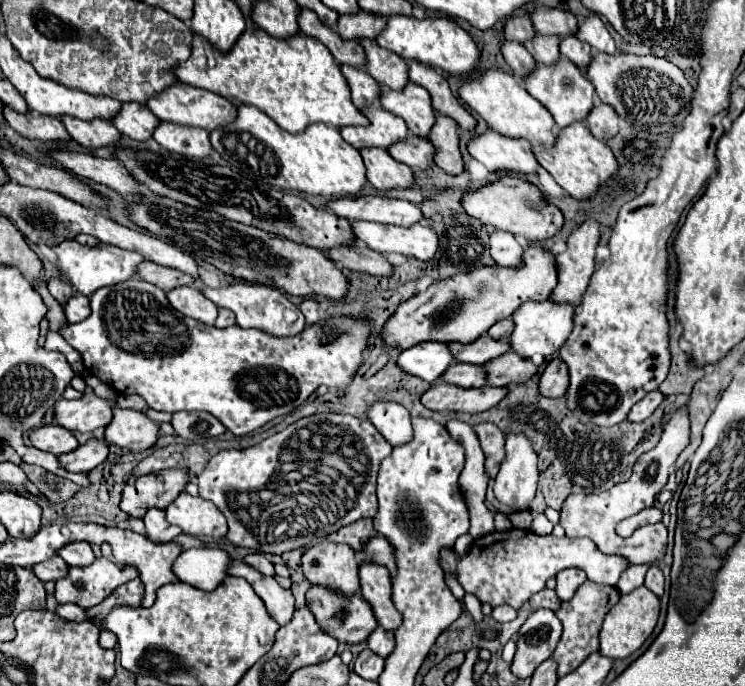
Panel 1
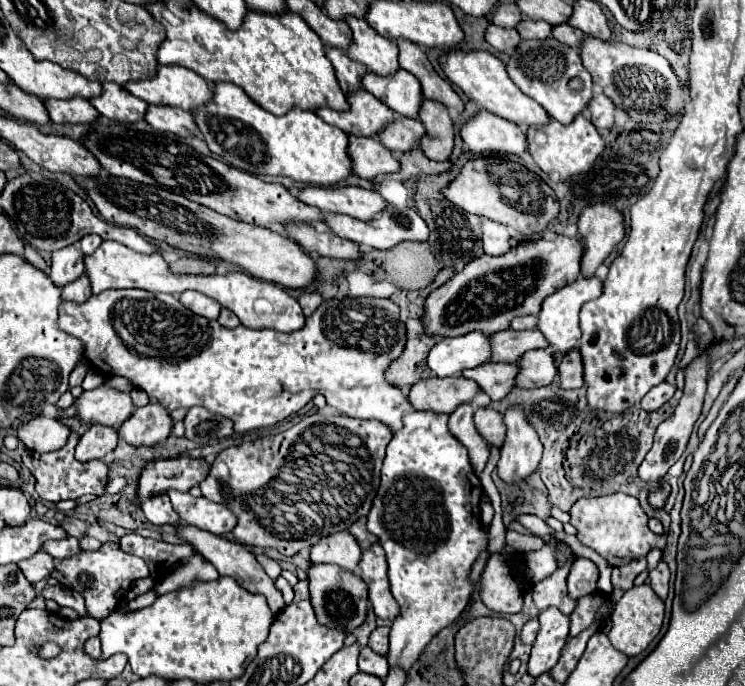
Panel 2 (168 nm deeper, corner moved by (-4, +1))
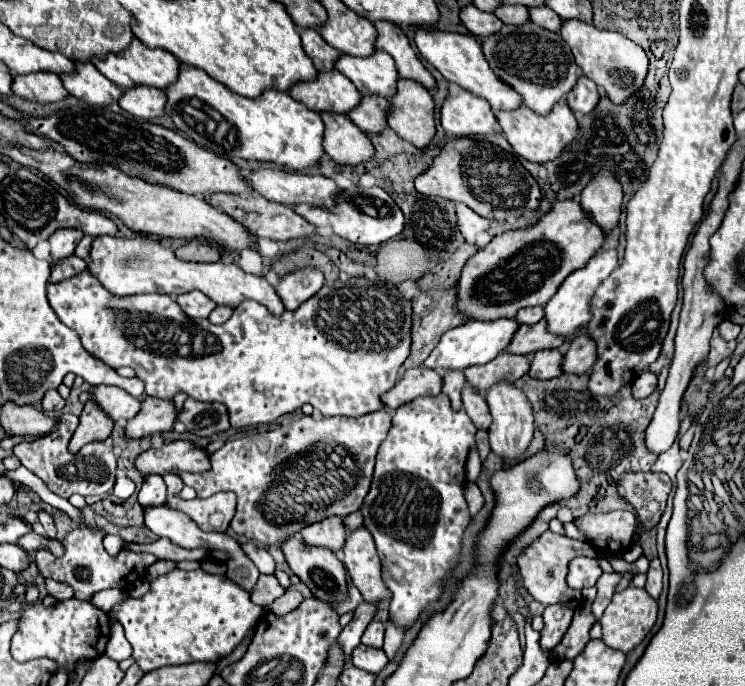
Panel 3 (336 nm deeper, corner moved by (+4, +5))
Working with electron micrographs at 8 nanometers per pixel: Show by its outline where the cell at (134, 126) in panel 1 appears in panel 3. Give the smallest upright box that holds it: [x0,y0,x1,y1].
[61,62,121,106]

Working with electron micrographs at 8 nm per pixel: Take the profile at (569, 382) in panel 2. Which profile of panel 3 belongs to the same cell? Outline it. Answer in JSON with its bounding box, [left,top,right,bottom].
[563,334,595,374]

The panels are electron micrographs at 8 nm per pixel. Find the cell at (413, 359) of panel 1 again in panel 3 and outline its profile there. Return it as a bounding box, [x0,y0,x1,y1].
[423,318,519,372]

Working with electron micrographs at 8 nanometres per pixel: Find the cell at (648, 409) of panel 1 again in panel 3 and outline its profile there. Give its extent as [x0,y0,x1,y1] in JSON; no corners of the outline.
[631,370,657,398]

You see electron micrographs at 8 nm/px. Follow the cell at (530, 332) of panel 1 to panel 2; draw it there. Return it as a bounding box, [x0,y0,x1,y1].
[539,276,603,352]

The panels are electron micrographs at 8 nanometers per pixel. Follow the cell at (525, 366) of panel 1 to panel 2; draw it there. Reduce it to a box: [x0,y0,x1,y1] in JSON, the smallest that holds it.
[519,350,557,388]

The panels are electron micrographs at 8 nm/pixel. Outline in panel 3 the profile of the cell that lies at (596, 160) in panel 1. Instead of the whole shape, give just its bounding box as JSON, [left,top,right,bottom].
[497,100,579,164]

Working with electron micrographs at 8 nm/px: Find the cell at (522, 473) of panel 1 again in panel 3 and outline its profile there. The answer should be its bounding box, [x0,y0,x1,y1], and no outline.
[487,382,533,460]

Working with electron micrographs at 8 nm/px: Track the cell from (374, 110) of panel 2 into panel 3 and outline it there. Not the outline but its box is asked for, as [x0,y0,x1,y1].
[291,72,361,116]

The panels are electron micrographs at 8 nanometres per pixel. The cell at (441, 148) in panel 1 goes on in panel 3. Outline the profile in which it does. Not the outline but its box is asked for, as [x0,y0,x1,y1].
[389,80,435,150]

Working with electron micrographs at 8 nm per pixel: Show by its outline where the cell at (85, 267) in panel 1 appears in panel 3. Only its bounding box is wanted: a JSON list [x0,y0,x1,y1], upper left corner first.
[87,236,285,316]

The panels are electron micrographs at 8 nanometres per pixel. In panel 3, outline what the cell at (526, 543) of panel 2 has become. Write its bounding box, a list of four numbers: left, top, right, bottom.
[517,530,597,606]

